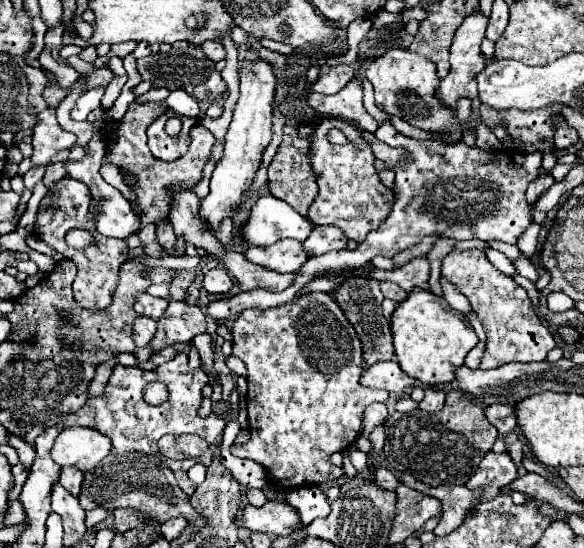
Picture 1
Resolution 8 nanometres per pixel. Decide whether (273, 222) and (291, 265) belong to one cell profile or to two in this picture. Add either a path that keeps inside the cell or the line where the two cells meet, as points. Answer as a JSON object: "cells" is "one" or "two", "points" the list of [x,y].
{"cells":"two","points":[[249,245],[271,246],[276,242],[282,241],[283,239],[294,239],[295,241],[300,241],[302,243]]}

